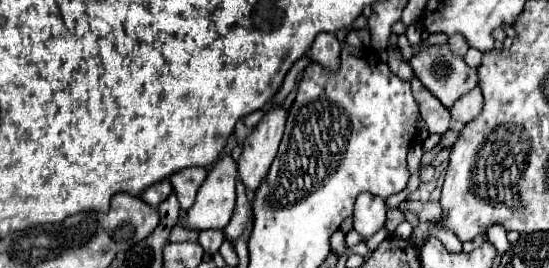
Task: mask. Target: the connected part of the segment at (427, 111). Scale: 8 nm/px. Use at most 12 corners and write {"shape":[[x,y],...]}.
{"shape":[[411,79],[413,97],[429,131],[443,137],[449,129],[449,111]]}

